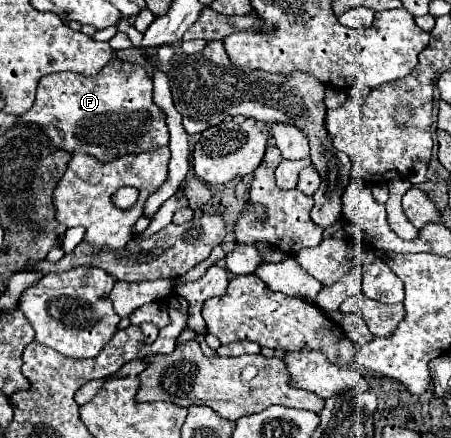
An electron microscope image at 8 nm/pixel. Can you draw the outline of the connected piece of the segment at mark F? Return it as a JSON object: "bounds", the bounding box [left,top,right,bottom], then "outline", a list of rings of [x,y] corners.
{"bounds":[17,59,169,163],"outline":[[[111,59],[105,69],[93,77],[83,77],[79,73],[53,73],[43,77],[37,87],[35,105],[17,119],[17,125],[37,125],[49,137],[51,147],[67,149],[71,155],[91,155],[99,163],[109,163],[123,155],[145,153],[169,143],[165,113],[153,101],[151,77],[141,65],[121,59]]]}

